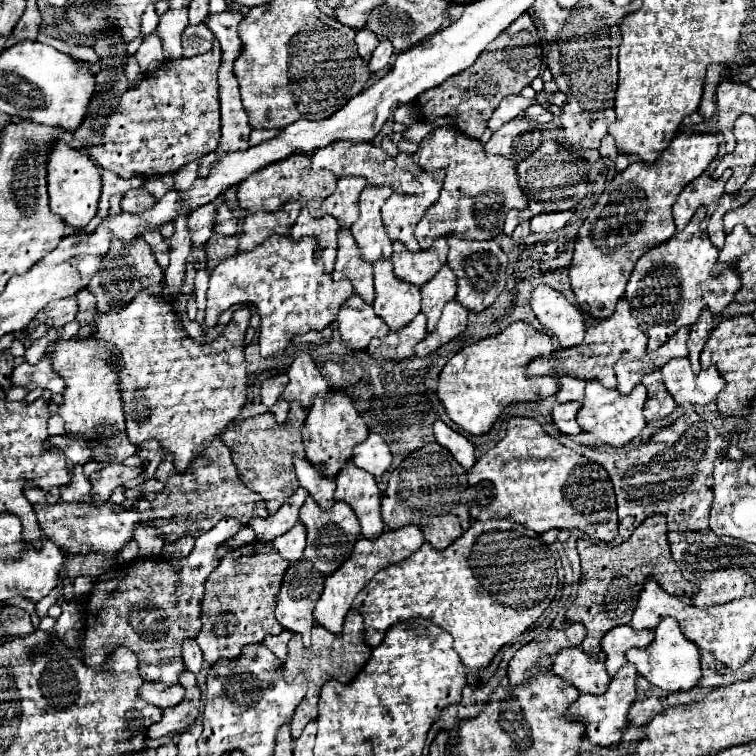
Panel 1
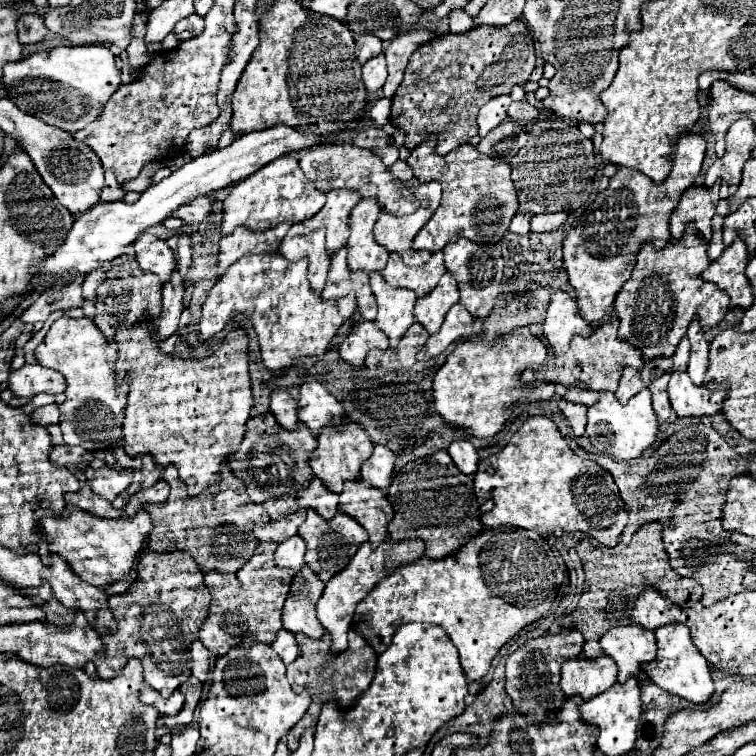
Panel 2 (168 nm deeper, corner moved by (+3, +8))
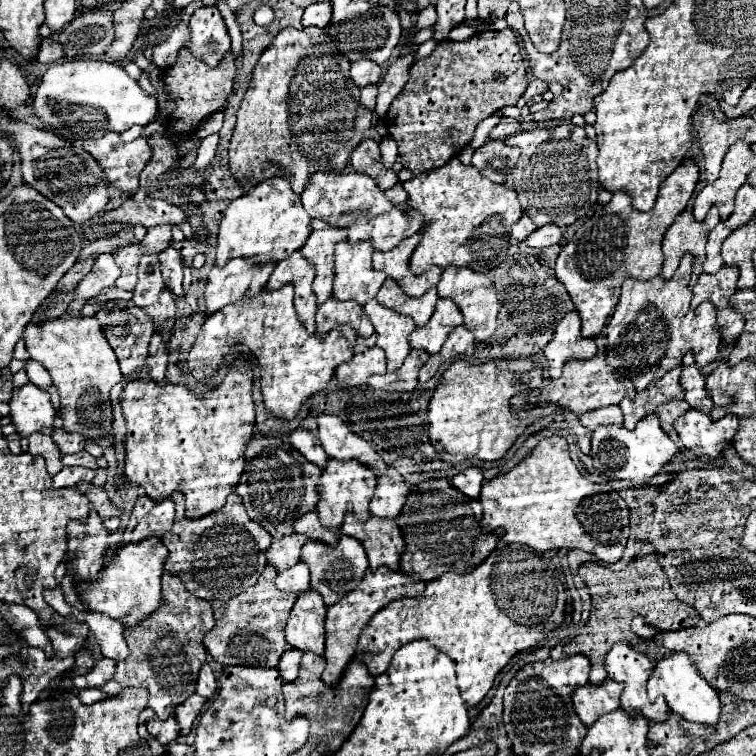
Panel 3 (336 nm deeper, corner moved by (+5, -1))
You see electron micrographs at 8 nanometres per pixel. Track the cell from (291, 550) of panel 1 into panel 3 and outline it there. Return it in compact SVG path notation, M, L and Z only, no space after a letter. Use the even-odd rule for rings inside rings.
M300 561L292 569L278 573L276 587L284 593L298 593L298 595L310 591L310 571L308 571L308 567Z

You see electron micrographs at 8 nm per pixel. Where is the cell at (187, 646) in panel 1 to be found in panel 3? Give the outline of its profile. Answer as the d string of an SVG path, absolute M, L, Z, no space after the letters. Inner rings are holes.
M204 663L202 669L200 669L196 693L202 695L202 697L206 697L206 699L210 699L216 693L216 677L214 677L214 673L212 673L212 669L210 669L208 663Z

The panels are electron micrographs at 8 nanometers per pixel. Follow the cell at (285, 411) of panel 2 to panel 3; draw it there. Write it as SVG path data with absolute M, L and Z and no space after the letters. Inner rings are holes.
M308 417L304 425L290 435L290 441L304 457L308 457L310 463L320 465L320 469L326 467L326 461L330 457L324 453L320 441L316 439L316 419L314 417Z

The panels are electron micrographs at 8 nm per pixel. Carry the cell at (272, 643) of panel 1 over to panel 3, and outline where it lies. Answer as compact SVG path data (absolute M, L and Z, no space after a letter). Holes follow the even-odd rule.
M290 649L290 651L284 653L284 657L280 659L278 671L280 671L280 675L282 675L282 679L284 679L286 683L296 681L298 671L300 671L300 659L302 659L302 655L304 655L304 653L298 651L298 649Z

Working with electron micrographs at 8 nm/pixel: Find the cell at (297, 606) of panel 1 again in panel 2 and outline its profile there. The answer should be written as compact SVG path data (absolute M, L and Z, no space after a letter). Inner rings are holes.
M304 566L292 578L286 604L282 608L282 624L290 632L304 632L308 638L320 638L324 628L316 618L316 602L322 596L324 582Z

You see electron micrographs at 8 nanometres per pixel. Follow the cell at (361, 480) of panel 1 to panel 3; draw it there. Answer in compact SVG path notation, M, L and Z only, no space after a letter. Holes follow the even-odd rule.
M348 513L342 525L342 535L354 537L362 543L372 571L382 565L390 567L392 571L400 571L400 557L406 547L394 519L370 517L368 521L358 521L354 513Z

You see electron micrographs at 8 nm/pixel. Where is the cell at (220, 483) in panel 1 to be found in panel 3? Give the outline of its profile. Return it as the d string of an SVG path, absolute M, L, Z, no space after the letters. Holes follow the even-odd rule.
M230 497L220 511L182 525L180 535L162 537L162 543L170 551L166 571L180 577L186 589L198 599L228 601L252 587L266 567L264 551L270 547L272 537L246 515L244 505L236 499L240 497Z

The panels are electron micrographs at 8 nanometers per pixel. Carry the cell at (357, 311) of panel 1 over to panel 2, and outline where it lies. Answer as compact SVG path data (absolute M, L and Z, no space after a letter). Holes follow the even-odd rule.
M354 314L352 318L352 330L348 332L346 340L338 346L340 358L352 366L362 366L368 350L372 348L388 348L388 338L382 330L376 328L372 320L362 318L360 314Z

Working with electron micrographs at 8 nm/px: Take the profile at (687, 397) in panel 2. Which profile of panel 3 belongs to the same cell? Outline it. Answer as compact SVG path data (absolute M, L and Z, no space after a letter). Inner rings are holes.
M690 409L674 423L674 429L680 443L700 461L716 463L718 457L732 445L738 431L738 419L734 415L726 415L720 421L712 421L710 415Z

